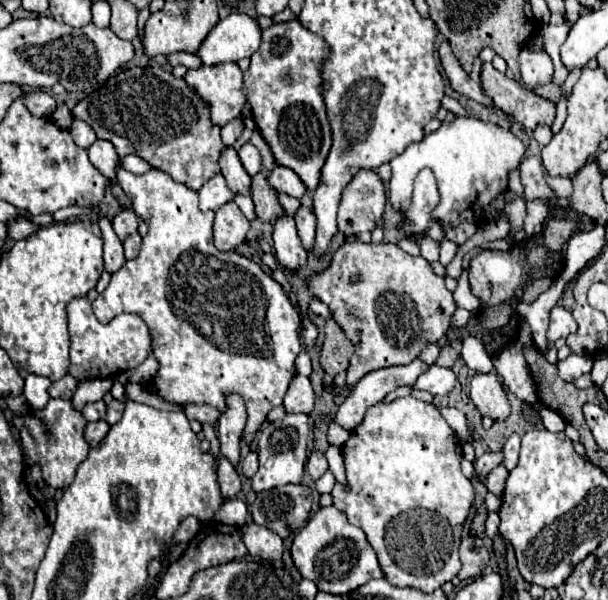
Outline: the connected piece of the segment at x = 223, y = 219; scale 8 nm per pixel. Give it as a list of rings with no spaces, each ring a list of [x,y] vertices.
[[[234,202],[224,204],[216,212],[216,220],[214,220],[214,244],[216,244],[216,248],[222,252],[236,250],[244,242],[248,228],[250,228],[250,224],[244,218],[244,214],[240,212],[240,208]]]

